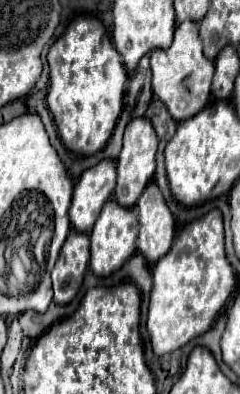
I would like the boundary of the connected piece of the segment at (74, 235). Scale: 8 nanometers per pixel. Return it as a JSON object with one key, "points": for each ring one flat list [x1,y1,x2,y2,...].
{"points":[[70,231,52,271,56,305,68,305,78,293,88,269,88,255,88,235,80,235,80,231]]}

